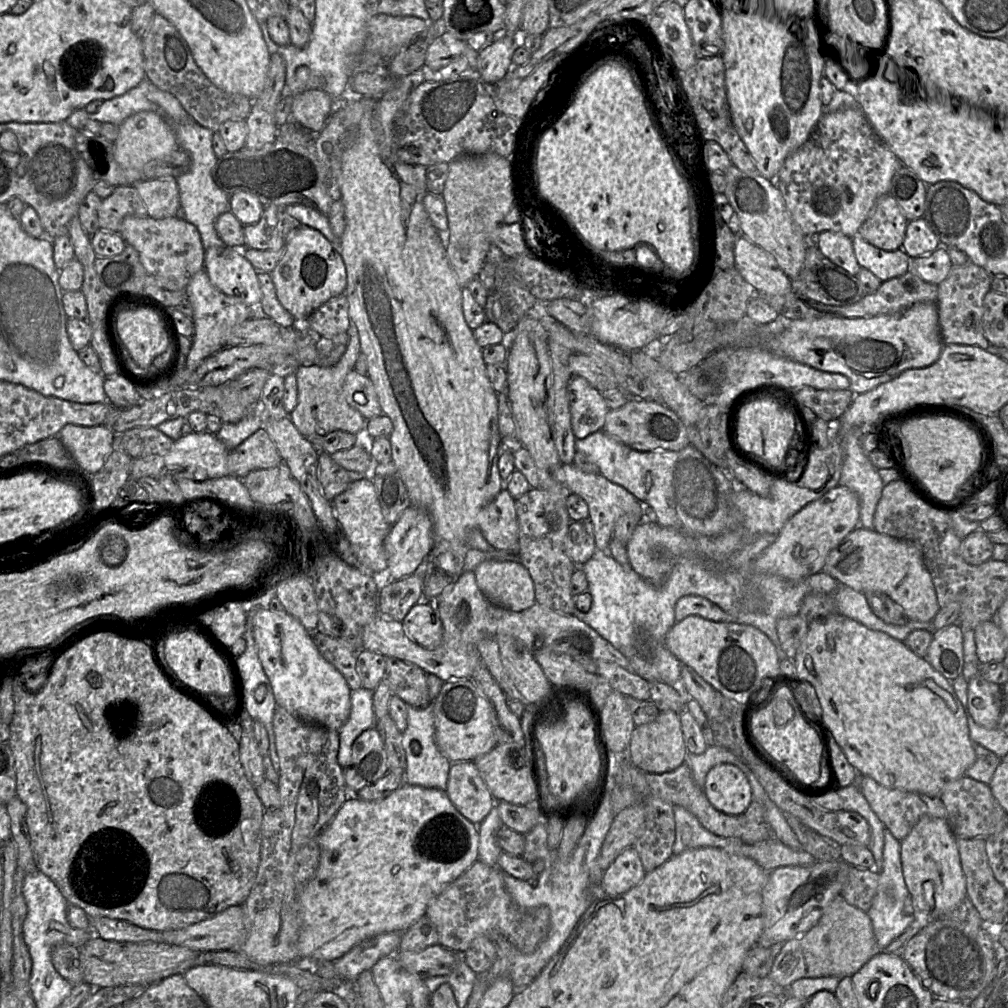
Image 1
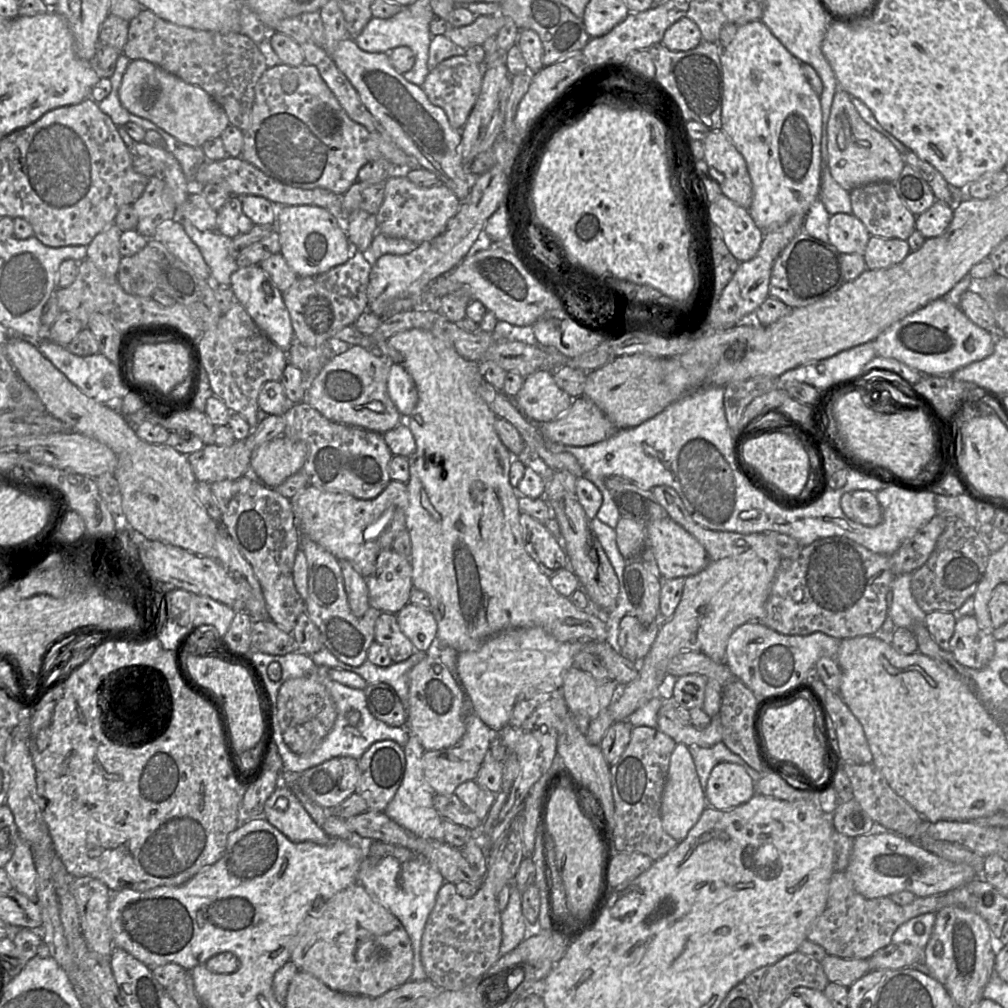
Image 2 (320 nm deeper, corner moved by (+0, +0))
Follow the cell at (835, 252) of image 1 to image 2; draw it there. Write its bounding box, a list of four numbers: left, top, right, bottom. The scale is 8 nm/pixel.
[828,213,870,254]

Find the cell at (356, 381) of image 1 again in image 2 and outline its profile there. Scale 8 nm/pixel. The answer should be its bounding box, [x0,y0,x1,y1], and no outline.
[387,363,418,416]

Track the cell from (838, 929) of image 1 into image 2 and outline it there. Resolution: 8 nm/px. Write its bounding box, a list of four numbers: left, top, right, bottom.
[821,955,871,988]

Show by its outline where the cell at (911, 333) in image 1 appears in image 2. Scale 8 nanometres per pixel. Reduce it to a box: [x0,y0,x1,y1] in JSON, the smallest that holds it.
[874,298,996,376]

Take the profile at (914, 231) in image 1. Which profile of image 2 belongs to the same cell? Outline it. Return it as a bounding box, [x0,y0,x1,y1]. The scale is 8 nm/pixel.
[915,200,954,239]

